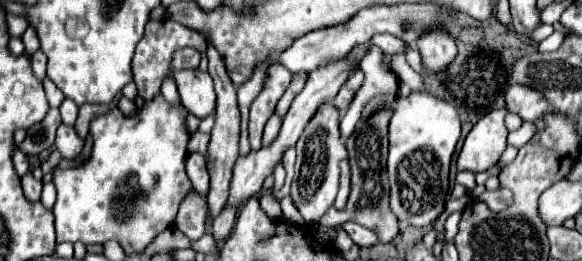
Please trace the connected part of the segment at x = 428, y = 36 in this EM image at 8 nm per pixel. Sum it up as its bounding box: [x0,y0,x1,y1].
[417,29,457,73]

